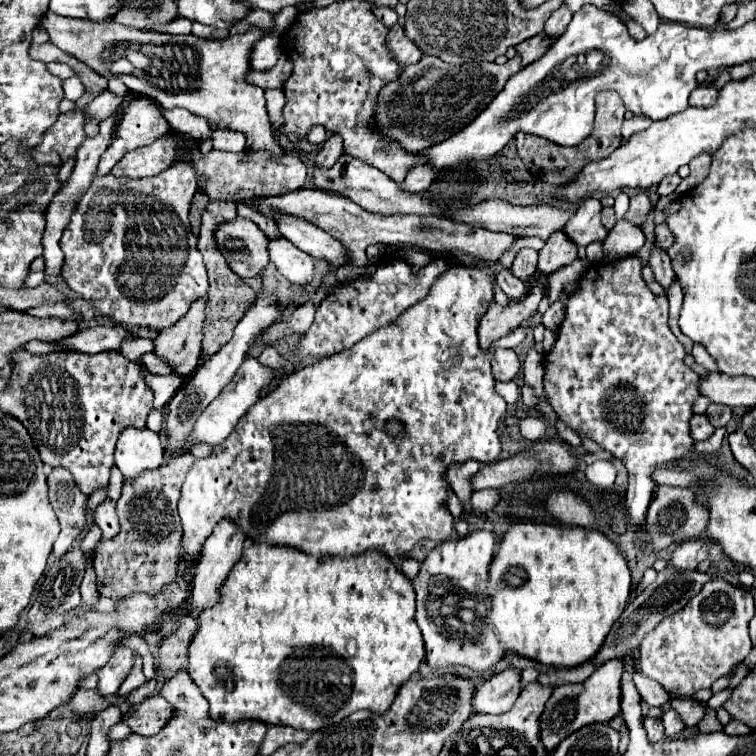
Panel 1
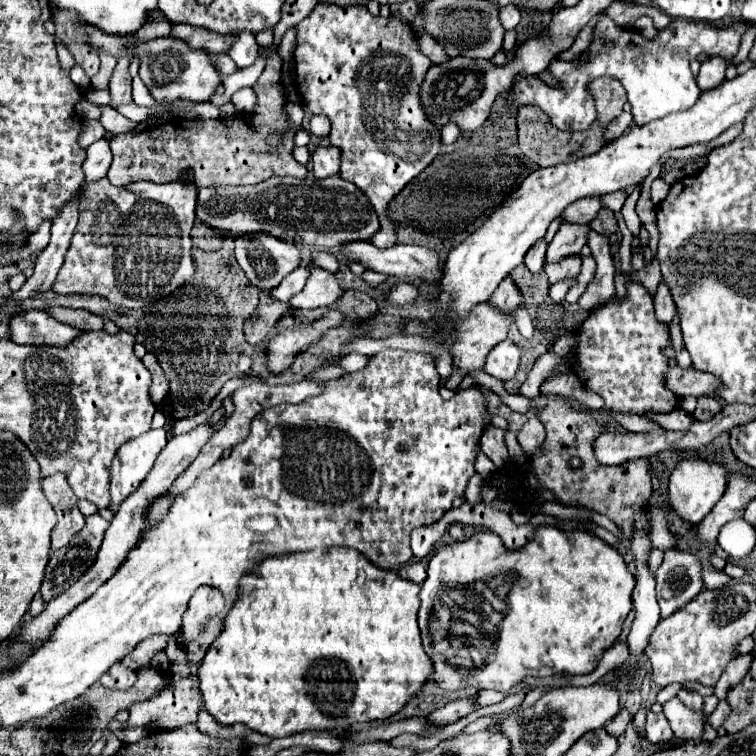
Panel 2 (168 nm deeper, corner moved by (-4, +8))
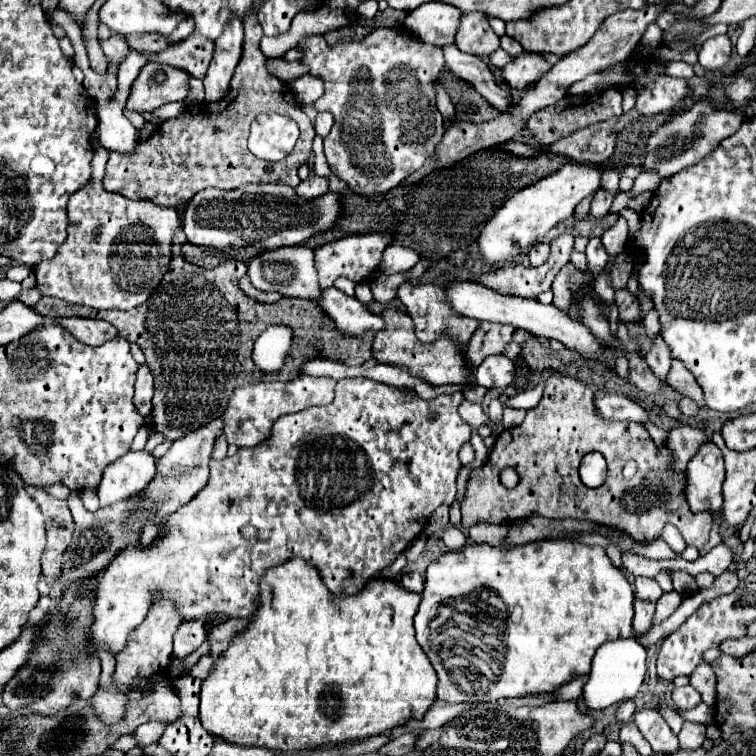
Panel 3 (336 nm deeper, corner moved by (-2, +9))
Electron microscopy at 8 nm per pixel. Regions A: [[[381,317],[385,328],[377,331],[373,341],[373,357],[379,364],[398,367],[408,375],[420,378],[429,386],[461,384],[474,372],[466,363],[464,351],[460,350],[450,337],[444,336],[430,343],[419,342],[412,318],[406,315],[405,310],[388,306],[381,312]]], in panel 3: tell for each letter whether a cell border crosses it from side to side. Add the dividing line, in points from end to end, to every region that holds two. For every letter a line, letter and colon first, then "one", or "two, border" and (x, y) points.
A: one

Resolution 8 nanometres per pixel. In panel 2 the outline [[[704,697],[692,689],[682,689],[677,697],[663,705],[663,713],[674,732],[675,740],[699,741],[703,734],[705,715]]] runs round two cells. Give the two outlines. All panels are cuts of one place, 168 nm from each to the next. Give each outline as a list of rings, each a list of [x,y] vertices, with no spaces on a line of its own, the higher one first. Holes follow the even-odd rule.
[[[682,689],[677,698],[680,698],[684,705],[693,712],[703,714],[704,709],[704,697],[701,696],[699,692],[695,692],[692,689]]]
[[[677,697],[664,703],[663,713],[670,723],[676,741],[699,741],[701,739],[705,715],[693,712]]]

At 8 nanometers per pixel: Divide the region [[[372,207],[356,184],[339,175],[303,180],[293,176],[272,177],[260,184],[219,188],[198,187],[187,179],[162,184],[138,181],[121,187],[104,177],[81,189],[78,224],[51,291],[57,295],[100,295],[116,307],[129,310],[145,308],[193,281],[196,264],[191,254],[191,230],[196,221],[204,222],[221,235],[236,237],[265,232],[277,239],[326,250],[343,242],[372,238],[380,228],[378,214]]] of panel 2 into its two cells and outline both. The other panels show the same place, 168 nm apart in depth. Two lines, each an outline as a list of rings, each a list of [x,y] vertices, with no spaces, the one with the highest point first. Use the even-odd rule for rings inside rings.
[[[339,175],[329,178],[299,178],[293,176],[272,177],[260,184],[226,187],[199,187],[197,193],[196,217],[219,233],[236,237],[265,232],[277,239],[292,243],[312,245],[317,249],[330,249],[343,242],[368,240],[380,228],[378,214],[364,192],[356,184],[343,180]]]
[[[104,177],[83,185],[78,224],[51,291],[57,295],[100,295],[116,307],[136,310],[160,300],[160,297],[170,296],[176,289],[189,284],[196,274],[196,264],[191,254],[191,230],[197,221],[198,189],[193,181],[187,179],[162,184],[138,181],[121,187],[114,186]]]

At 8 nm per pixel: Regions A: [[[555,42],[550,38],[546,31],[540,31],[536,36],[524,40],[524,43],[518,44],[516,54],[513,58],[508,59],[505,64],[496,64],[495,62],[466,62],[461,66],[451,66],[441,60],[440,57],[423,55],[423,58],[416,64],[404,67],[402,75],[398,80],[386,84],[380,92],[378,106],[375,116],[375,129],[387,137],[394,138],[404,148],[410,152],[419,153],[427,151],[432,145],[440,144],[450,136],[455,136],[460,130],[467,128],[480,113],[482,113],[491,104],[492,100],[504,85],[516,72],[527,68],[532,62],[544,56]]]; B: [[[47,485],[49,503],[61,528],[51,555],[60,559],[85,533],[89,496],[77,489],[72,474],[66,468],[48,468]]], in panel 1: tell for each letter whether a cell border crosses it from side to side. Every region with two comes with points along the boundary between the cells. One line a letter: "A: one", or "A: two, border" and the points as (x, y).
A: one
B: one

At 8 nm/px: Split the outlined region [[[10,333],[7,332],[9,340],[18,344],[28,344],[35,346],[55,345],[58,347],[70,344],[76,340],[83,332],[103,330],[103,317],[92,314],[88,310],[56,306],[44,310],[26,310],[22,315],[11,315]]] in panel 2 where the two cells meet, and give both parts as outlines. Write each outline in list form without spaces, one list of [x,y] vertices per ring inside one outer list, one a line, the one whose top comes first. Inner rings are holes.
[[[56,306],[47,309],[47,314],[69,327],[77,328],[77,331],[100,331],[104,327],[103,317],[88,310]]]
[[[26,310],[22,315],[11,315],[9,340],[18,344],[35,346],[55,345],[58,347],[70,344],[83,331],[69,327],[55,318],[51,318],[44,310]]]

